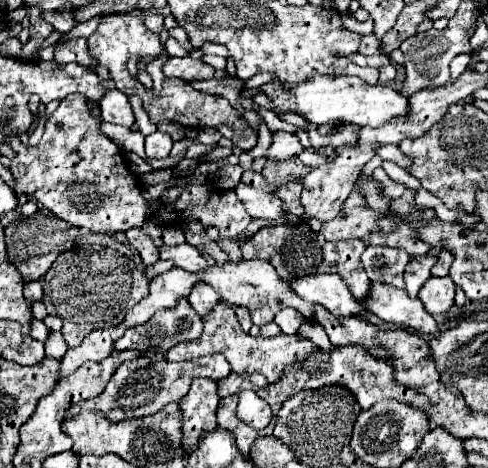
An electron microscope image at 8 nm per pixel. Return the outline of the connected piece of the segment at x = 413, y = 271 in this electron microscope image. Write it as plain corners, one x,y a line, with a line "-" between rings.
415,256
409,260
405,268
405,290
409,298
417,298
421,286
425,284
427,278
431,278
431,266
435,264
433,256

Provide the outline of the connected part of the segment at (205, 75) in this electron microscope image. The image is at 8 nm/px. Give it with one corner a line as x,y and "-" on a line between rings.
183,56
183,58
169,58
163,64
163,72
165,76
181,76
183,80
195,82
195,80
211,80
215,76
215,68
205,64
203,60
195,60
191,56

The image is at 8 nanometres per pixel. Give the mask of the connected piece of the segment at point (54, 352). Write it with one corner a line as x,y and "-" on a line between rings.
51,334
45,342
45,356
47,358
55,358
55,360
61,360
67,352
67,342
63,338
63,334

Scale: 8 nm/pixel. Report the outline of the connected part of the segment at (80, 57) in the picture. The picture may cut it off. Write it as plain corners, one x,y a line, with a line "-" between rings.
75,38
75,40
63,40
55,44
55,62
57,64
67,64
67,62
77,62
81,66
95,66
97,62
89,56
87,50
87,40
85,38

